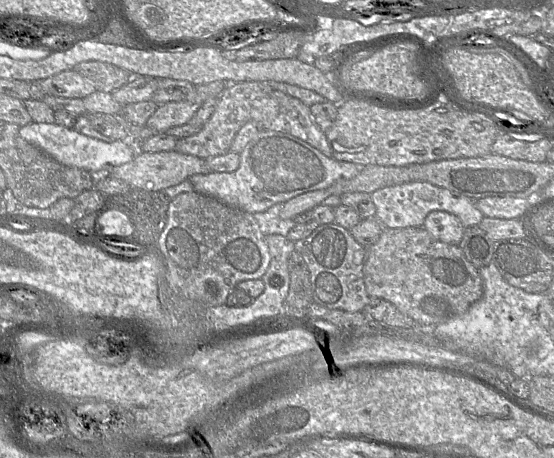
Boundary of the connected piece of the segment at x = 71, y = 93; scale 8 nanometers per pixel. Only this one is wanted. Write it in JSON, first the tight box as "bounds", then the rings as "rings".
{"bounds":[40,70,94,98],"rings":[[[67,70],[40,81],[46,95],[61,98],[79,98],[94,93],[93,83],[74,70]]]}

